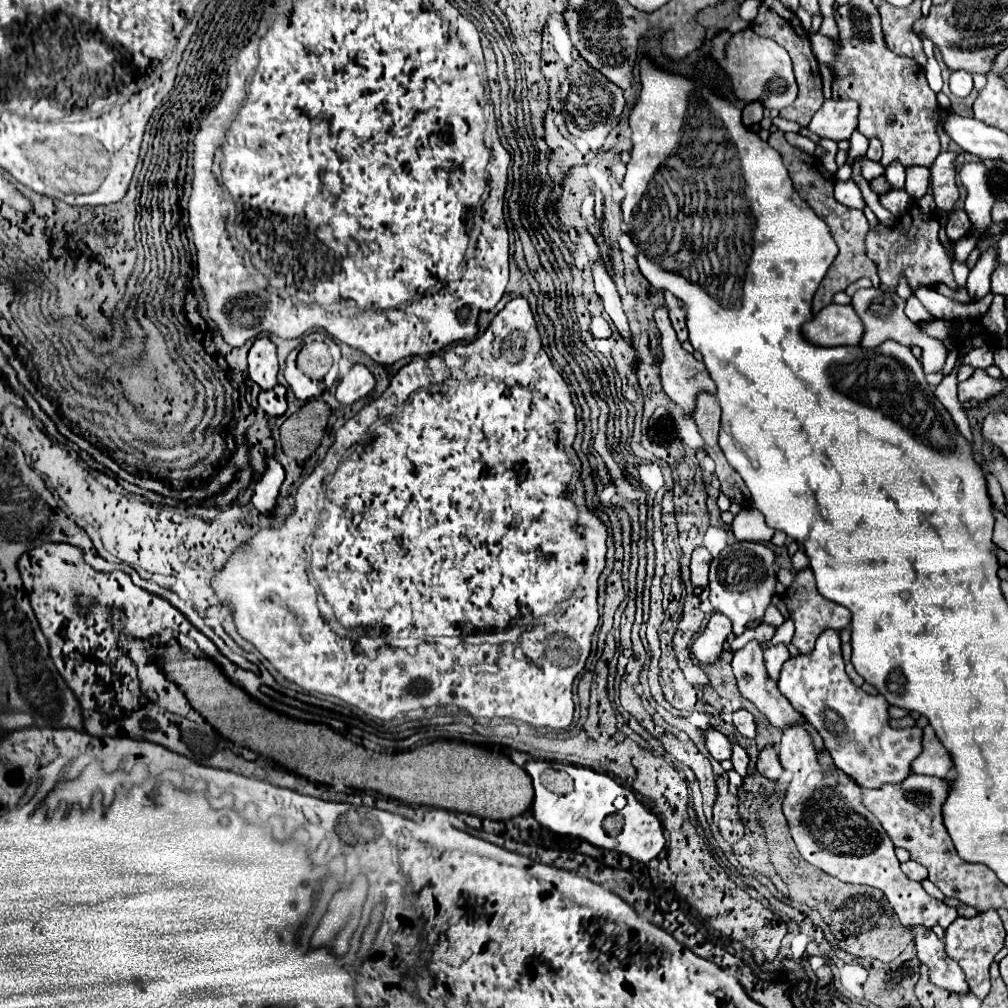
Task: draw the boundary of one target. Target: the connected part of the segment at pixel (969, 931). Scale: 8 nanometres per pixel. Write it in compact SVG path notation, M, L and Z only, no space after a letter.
M994 909L984 911L972 919L958 917L946 929L946 953L950 959L954 959L962 967L962 971L966 975L966 983L970 985L970 991L980 999L984 999L984 995L988 995L988 991L990 991L988 967L990 967L994 955L1004 947L1004 935L1006 935L1006 931Z

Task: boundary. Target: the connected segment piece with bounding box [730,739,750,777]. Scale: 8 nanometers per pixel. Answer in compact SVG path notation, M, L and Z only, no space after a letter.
M730 739L732 741L732 751L734 751L734 755L732 755L732 763L734 763L734 769L736 769L736 773L740 773L742 777L746 777L746 773L748 773L748 763L750 763L750 757L748 757L748 753L736 743L736 739Z

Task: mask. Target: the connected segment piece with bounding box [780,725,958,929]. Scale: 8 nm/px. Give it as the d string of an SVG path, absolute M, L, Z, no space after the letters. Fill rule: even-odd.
M802 725L784 727L784 737L782 737L782 743L780 743L780 763L786 771L792 773L792 781L788 785L786 799L784 799L784 815L788 819L794 843L800 851L800 855L808 863L812 863L814 867L838 877L840 881L860 883L860 885L870 885L870 887L880 889L888 897L890 905L894 907L900 923L906 925L906 927L922 925L922 927L930 929L934 925L942 925L946 929L958 917L958 911L954 907L948 907L942 901L930 897L920 883L910 881L902 873L900 861L894 853L894 843L890 841L888 833L882 829L880 821L862 803L862 789L854 783L854 779L850 779L840 769L824 771L824 767L818 763L818 753L816 753L816 747L814 747L814 739Z

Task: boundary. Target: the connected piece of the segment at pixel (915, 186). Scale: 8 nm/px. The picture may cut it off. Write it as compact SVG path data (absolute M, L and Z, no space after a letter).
M908 167L906 169L906 187L904 189L912 195L912 199L920 199L922 195L926 195L928 177L930 177L928 167Z

